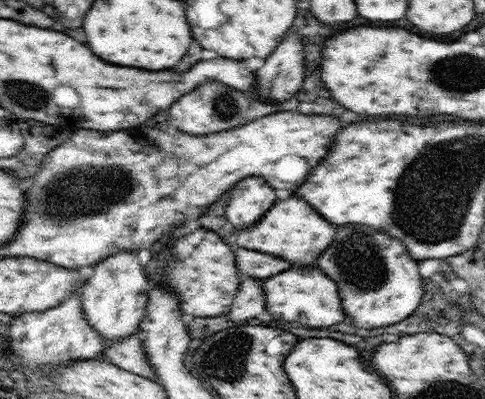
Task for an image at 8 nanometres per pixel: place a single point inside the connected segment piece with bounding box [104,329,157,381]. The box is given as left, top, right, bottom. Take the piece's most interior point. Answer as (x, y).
(127, 353)

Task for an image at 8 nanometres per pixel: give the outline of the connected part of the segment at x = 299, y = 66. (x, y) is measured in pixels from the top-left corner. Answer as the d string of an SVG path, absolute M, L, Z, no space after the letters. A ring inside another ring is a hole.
M294 32L286 34L286 42L282 42L270 58L266 58L266 64L256 72L255 88L257 88L259 98L271 100L271 102L286 102L292 98L294 92L302 88L304 80L304 48L300 38Z

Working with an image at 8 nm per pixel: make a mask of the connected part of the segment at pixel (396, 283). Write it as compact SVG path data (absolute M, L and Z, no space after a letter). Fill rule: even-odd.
M365 224L336 226L336 236L318 258L318 266L338 284L342 306L356 328L382 328L404 321L418 308L424 296L419 263L408 254L407 246L398 238L376 232Z

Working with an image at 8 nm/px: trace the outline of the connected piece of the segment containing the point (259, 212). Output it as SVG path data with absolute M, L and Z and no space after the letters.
M244 178L230 191L226 218L236 230L250 228L277 201L273 188L262 178Z

